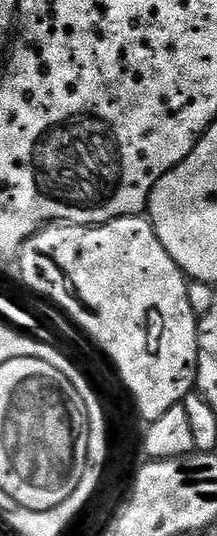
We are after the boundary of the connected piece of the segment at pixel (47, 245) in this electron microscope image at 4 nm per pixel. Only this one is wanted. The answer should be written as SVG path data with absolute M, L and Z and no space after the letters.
M146 216L118 217L104 225L48 223L20 248L27 281L67 305L119 361L128 384L139 397L139 405L143 406L139 417L144 422L161 419L169 407L181 405L192 393L197 375L199 322L193 307L189 307L189 277L180 262L161 243L157 230Z

